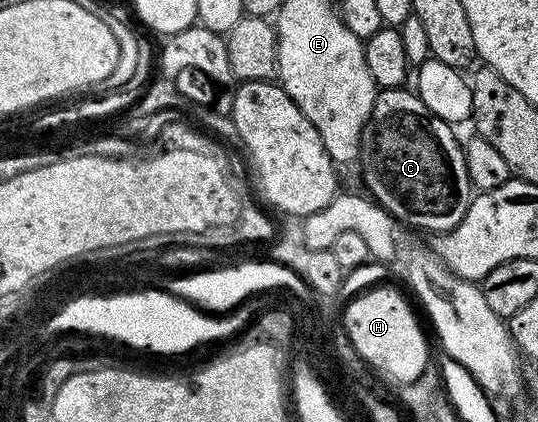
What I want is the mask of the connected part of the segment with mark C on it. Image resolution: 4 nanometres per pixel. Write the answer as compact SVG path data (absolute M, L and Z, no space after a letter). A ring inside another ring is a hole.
M408 88L381 89L377 94L371 115L365 124L363 148L359 166L365 172L368 194L382 205L398 222L406 221L417 229L430 229L430 234L440 235L451 231L461 222L471 200L471 186L462 142L457 141L454 126L435 115Z

